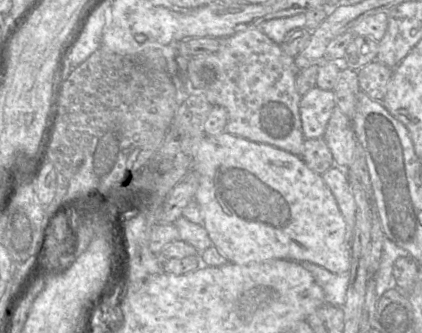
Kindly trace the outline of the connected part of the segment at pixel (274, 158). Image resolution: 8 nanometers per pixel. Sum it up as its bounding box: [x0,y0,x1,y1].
[191,131,350,274]

